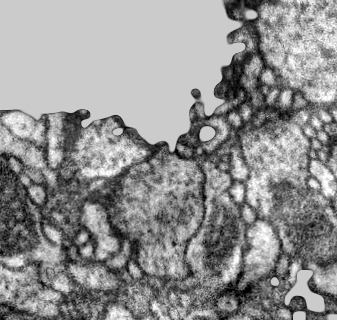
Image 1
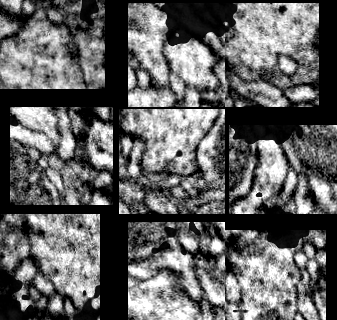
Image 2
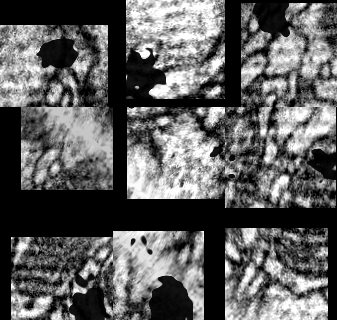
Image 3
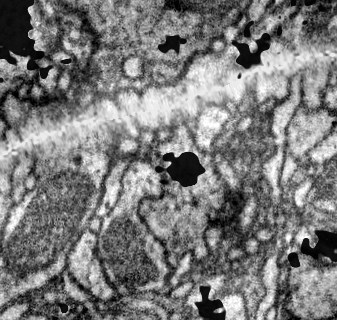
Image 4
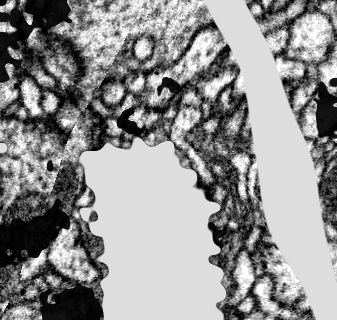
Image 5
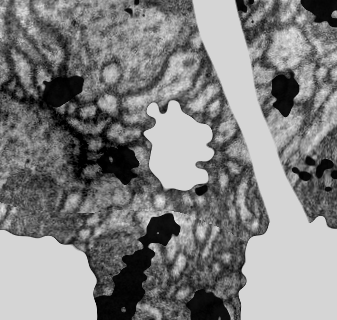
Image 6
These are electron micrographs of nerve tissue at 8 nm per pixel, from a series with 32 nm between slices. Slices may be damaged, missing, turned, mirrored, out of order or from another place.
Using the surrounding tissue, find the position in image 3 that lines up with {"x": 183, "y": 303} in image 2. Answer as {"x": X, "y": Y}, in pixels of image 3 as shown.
{"x": 266, "y": 319}

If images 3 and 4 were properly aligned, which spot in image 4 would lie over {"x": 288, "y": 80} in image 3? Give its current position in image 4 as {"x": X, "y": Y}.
{"x": 291, "y": 83}

